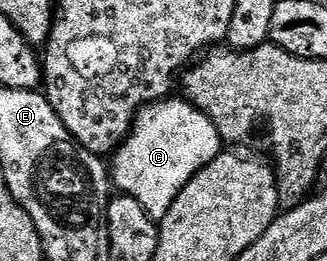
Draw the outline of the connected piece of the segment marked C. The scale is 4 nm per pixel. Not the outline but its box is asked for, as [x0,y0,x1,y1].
[113,98,221,222]

